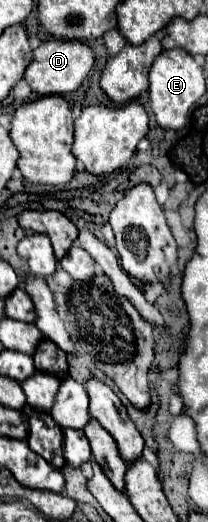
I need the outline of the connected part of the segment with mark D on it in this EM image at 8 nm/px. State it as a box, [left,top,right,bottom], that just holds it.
[24,40,94,96]

